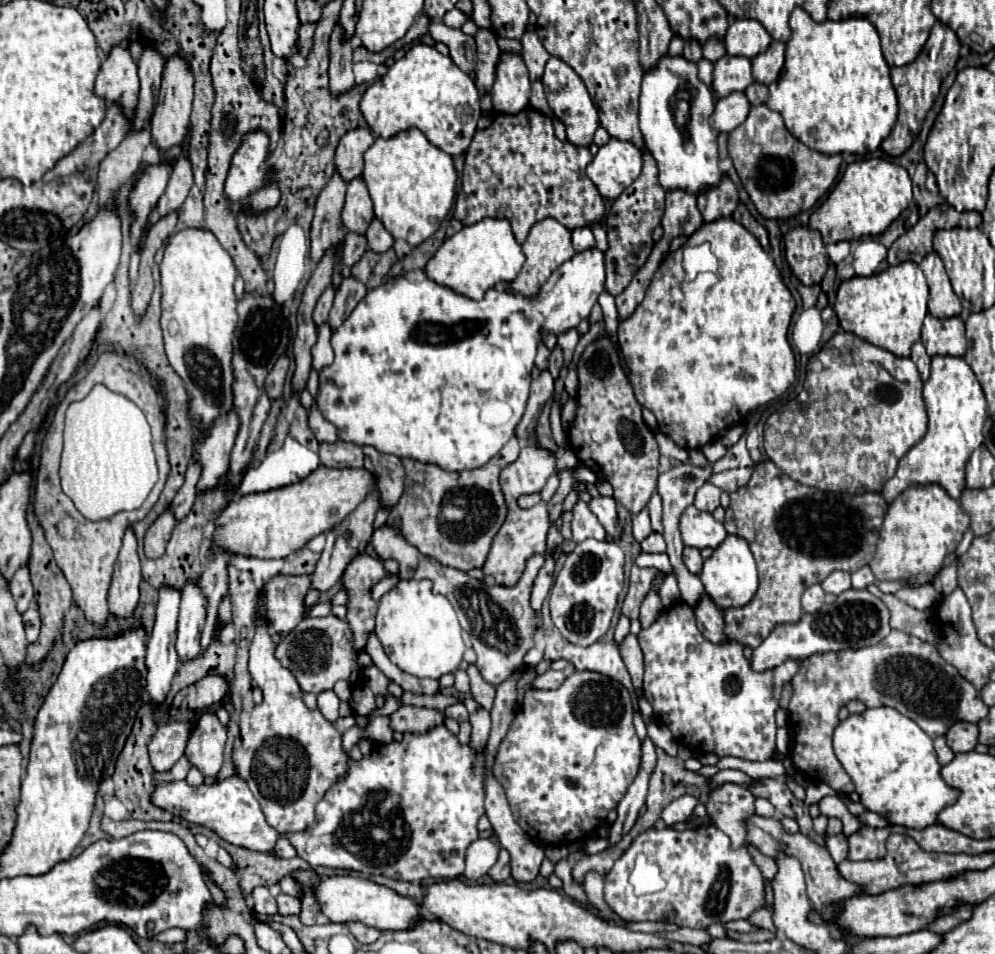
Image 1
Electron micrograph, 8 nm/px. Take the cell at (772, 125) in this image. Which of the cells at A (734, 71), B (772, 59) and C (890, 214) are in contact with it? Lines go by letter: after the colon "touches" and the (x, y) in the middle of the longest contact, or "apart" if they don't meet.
A: apart
B: apart
C: touches (833, 184)

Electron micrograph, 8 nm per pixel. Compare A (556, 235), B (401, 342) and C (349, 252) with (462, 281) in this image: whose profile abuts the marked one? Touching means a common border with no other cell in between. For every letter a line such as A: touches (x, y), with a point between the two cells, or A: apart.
A: touches (522, 265)
B: touches (458, 292)
C: apart

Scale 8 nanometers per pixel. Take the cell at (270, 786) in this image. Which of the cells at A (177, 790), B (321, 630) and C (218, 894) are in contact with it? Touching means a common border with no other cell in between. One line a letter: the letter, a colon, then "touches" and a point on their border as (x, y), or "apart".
A: touches (258, 803)
B: touches (287, 669)
C: apart

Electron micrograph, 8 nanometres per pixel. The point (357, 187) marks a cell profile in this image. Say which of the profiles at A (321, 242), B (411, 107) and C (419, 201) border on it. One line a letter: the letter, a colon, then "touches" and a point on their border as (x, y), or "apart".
A: touches (342, 209)
B: apart
C: touches (369, 195)

